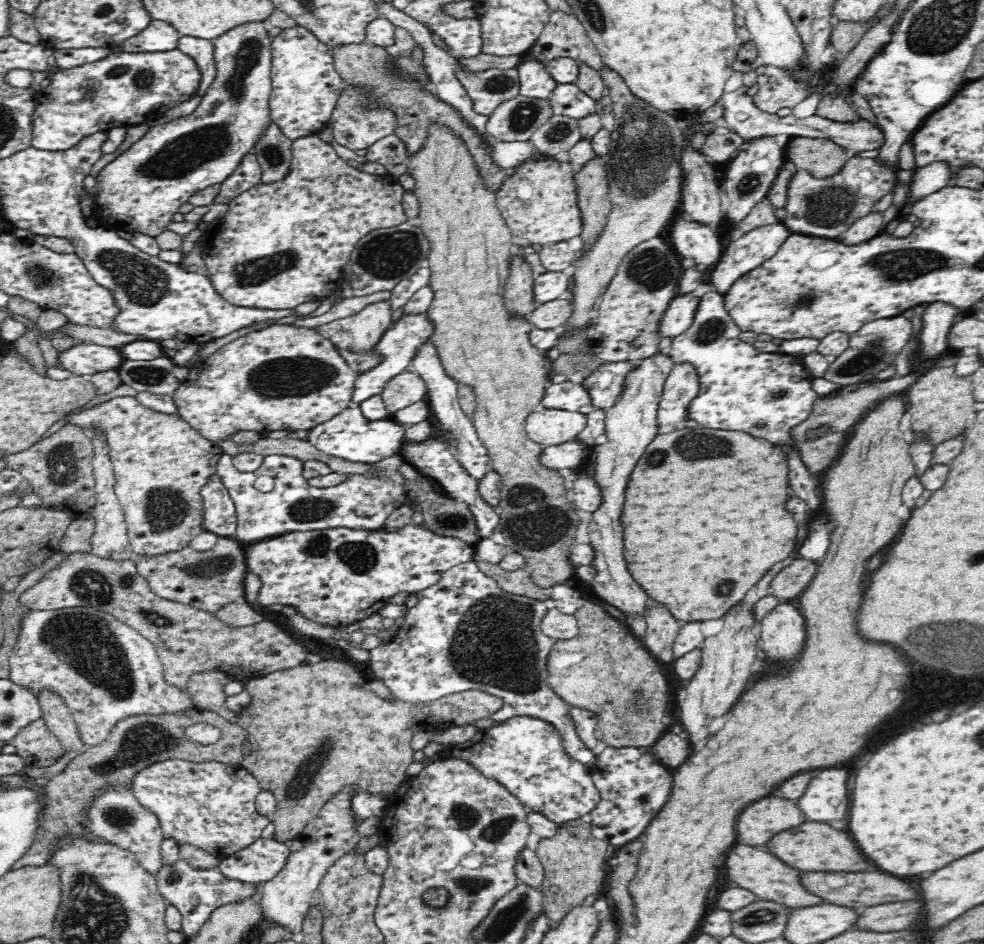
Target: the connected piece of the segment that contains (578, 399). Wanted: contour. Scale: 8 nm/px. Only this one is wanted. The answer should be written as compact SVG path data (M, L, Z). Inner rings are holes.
M570 381L558 384L552 383L552 385L545 390L540 407L569 412L580 412L586 416L595 410L589 392L583 385Z

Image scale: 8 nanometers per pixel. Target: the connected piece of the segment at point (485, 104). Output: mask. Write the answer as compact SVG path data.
M516 67L506 70L489 68L475 73L458 68L455 75L472 99L476 114L489 117L502 102L519 95Z

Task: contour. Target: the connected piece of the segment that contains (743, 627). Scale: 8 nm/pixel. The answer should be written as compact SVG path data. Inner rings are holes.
M736 604L730 608L724 616L722 629L715 636L705 638L700 666L681 691L680 718L686 734L689 735L689 744L694 748L702 746L714 736L714 732L710 732L710 724L732 710L732 706L738 702L740 694L746 688L744 682L752 674L752 664L758 658L759 642L756 634L752 632L752 626L756 624L753 606L754 604L750 606ZM738 609L741 612L738 612Z

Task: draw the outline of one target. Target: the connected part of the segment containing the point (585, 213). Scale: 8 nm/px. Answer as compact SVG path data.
M594 156L574 174L577 201L582 217L580 240L583 242L583 248L586 246L590 248L592 244L596 244L596 238L602 234L606 218L612 208L605 161L602 156Z

